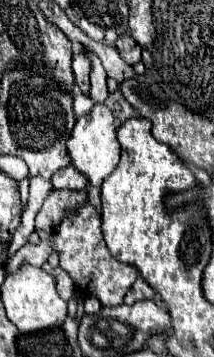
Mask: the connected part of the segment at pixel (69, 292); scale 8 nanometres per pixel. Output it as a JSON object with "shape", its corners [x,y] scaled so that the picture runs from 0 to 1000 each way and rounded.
{"shape":[[[206,739],[196,751],[206,751],[234,773],[252,773],[252,784],[262,784],[262,812],[271,812],[280,835],[318,846],[318,840],[346,829],[346,790],[318,779],[318,768],[308,768],[290,751],[243,751],[234,739]]]}

